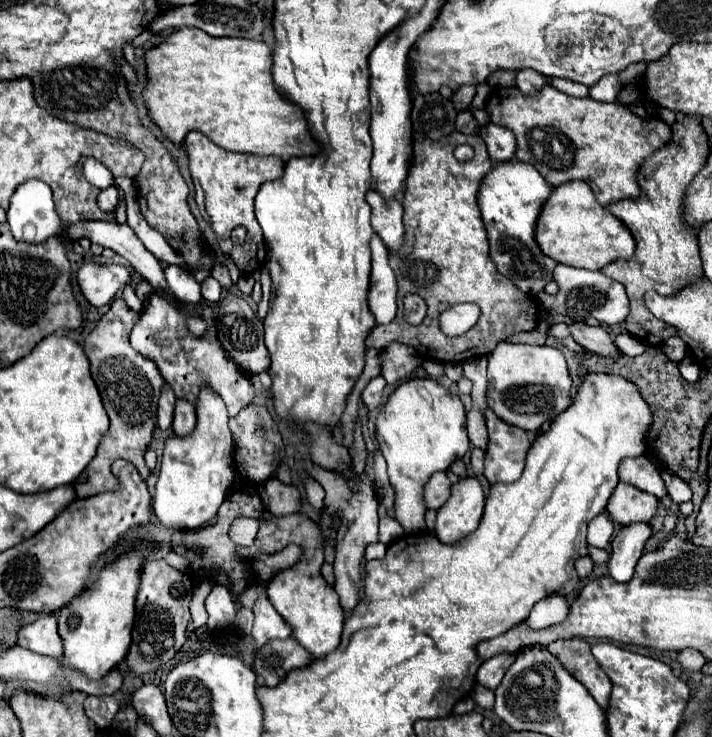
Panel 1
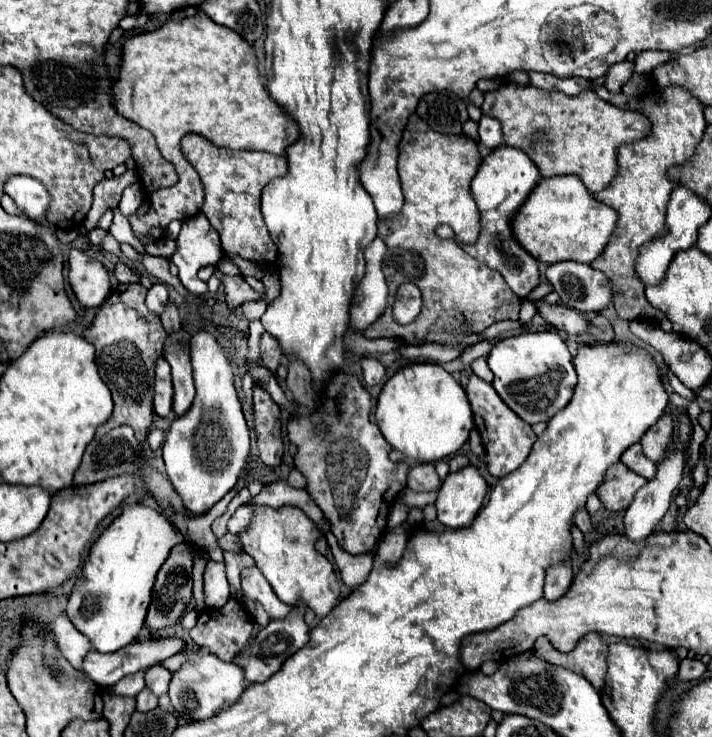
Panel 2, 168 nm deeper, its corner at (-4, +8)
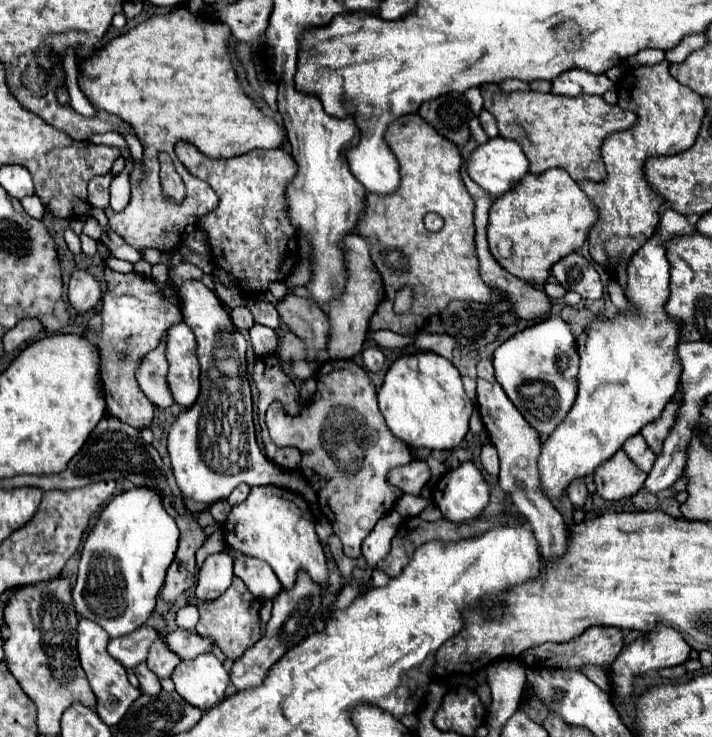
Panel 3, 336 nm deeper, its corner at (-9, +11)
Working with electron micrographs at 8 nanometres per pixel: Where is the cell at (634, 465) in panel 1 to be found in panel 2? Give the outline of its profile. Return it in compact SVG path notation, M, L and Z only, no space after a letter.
M633 444L631 448L627 448L627 452L623 452L621 456L621 462L631 468L633 472L637 472L639 476L645 476L647 480L651 480L655 476L655 462L651 462L643 450L641 450L641 444Z

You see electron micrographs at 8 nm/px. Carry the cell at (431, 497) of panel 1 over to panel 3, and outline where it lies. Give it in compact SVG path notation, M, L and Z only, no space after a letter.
M412 461L404 467L396 467L388 473L388 481L396 487L400 487L404 493L420 495L422 487L430 479L430 467L424 461Z

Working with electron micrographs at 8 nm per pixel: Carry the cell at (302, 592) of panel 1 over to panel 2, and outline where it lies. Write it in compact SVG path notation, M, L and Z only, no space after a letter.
M253 504L253 518L249 526L239 532L243 550L255 560L255 566L269 580L277 598L289 606L303 600L317 618L325 618L339 600L339 580L333 572L333 564L315 550L315 542L321 536L317 526L295 506L269 508Z

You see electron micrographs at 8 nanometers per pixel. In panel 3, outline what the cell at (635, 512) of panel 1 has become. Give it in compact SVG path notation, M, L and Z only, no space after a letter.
M622 449L594 473L596 491L606 501L620 501L636 495L644 481L646 473L640 471Z

